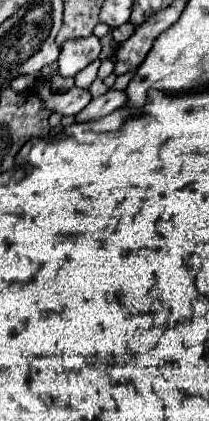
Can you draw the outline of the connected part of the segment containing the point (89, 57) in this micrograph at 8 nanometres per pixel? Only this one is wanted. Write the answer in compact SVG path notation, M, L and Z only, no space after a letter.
M80 37L78 41L68 41L62 45L58 65L62 77L74 77L84 67L88 67L92 61L96 61L100 55L100 41L98 37Z

